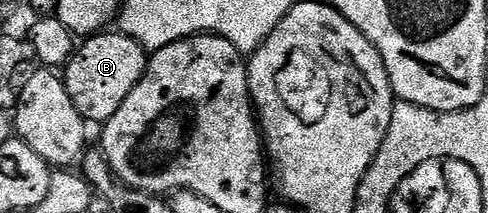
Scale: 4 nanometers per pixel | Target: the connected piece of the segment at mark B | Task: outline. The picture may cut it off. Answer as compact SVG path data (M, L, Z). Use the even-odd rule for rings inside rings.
M100 31L88 36L87 41L71 54L71 60L62 70L63 85L69 91L73 103L84 122L106 122L108 117L117 115L117 107L125 103L129 91L137 87L143 78L149 60L148 50L139 42L118 31Z

